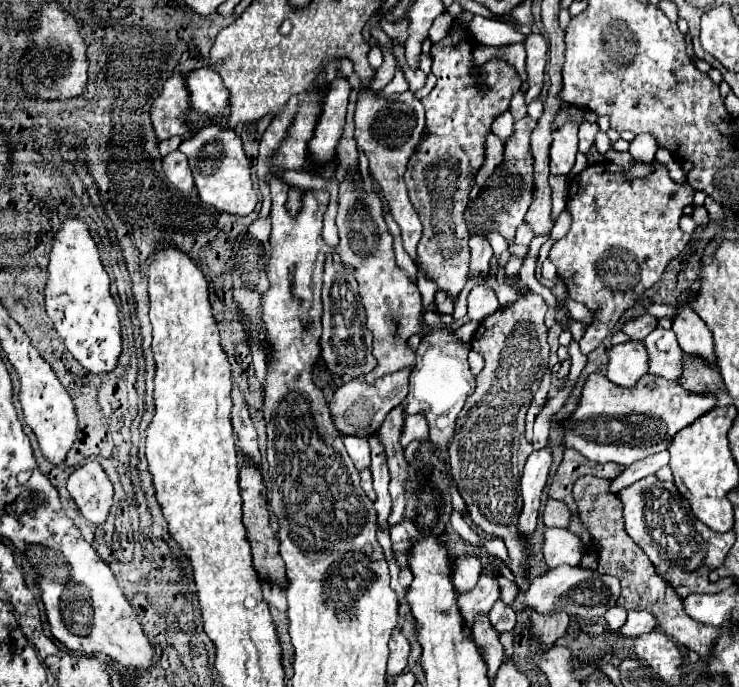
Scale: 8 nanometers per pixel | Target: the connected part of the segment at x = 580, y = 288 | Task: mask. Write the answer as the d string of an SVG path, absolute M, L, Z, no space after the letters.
M610 162L592 164L590 168L574 176L572 184L574 184L572 194L566 200L566 210L572 216L572 226L568 234L553 245L548 259L556 266L558 276L568 286L570 298L582 302L594 316L592 326L588 326L586 330L590 338L582 338L578 342L580 352L588 354L608 336L608 332L616 326L618 318L636 304L636 300L644 294L644 290L648 290L658 282L668 262L676 258L690 242L690 234L680 232L678 220L682 216L682 208L692 204L694 190L690 186L676 184L670 178L666 166L662 164L656 164L654 174L634 180L626 180L616 164Z

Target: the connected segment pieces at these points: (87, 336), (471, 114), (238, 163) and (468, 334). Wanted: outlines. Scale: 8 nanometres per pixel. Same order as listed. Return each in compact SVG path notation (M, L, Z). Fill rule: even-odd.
M66 218L62 230L52 242L48 284L46 284L46 312L54 328L64 338L72 356L92 374L114 370L122 350L118 306L110 296L110 278L98 256L96 242L88 234L88 226L78 218Z
M452 24L450 34L432 46L430 56L432 56L432 74L436 76L436 86L426 98L422 98L422 106L426 110L428 138L418 148L418 152L410 158L410 164L404 174L410 202L424 224L422 238L416 248L416 266L428 276L428 280L432 280L438 286L438 290L446 292L450 298L456 298L466 284L466 272L468 272L468 260L470 260L470 248L468 248L470 236L468 236L468 226L464 224L462 214L464 214L468 194L472 188L472 178L476 176L476 172L480 170L484 162L484 138L490 132L492 120L504 110L508 110L510 98L518 92L522 82L516 70L510 64L500 60L490 60L488 64L478 68L480 80L474 80L470 76L470 68L476 68L472 64L472 48L474 48L474 40L470 38L470 32L466 30L466 26L460 26L460 24ZM478 82L488 84L490 92L488 94L478 92L476 90Z
M206 126L202 132L196 132L196 136L186 138L178 150L188 156L202 204L214 206L216 210L234 216L248 216L256 208L258 197L250 178L250 162L244 154L242 140L234 130Z
M470 320L468 323L464 324L457 331L455 331L454 335L464 345L469 347L479 325L480 322L476 322L476 320Z

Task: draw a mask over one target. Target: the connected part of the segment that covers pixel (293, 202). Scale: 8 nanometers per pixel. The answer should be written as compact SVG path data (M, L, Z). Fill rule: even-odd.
M292 186L288 192L288 202L286 208L290 214L296 214L302 208L302 190L298 186Z

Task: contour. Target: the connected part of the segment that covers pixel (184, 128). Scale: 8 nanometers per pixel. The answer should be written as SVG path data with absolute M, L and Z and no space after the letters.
M182 76L168 78L164 90L154 98L150 108L152 126L158 140L190 134L190 128L184 120L186 108L190 108L190 104L186 104L186 88L182 88Z

